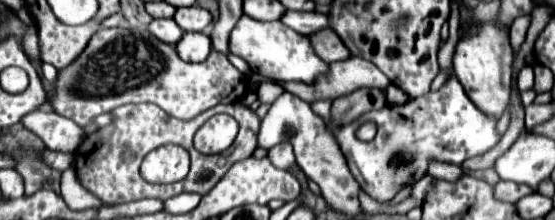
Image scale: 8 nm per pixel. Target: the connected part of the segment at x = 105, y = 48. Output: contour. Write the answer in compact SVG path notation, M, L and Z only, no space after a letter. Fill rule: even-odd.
M101 28L91 36L89 46L69 66L59 70L49 104L57 114L77 122L89 134L97 130L91 122L95 116L123 104L151 102L173 118L191 120L221 102L239 100L245 92L247 78L217 50L211 50L205 62L191 64L177 56L175 46L159 42L147 30Z

